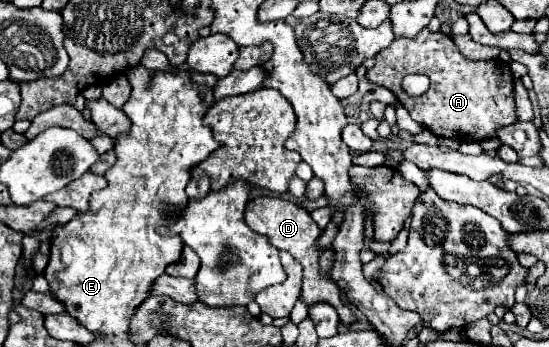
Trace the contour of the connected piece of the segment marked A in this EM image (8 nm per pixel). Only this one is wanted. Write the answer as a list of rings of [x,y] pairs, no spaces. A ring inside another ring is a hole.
[[[424,28],[416,38],[398,38],[394,40],[386,50],[382,50],[380,54],[376,54],[376,64],[372,70],[366,72],[368,82],[374,82],[378,86],[388,88],[398,102],[410,112],[412,120],[420,122],[422,126],[426,126],[430,132],[434,132],[436,136],[446,136],[446,138],[454,138],[460,142],[474,142],[474,140],[486,140],[496,136],[496,128],[498,126],[508,126],[512,122],[516,122],[516,110],[514,110],[514,90],[512,90],[512,72],[510,72],[510,64],[502,62],[502,60],[468,60],[460,54],[460,50],[456,48],[456,44],[452,42],[450,36],[436,32],[432,34],[428,28]],[[406,74],[426,74],[430,78],[430,88],[426,90],[426,94],[422,94],[420,98],[412,98],[408,94],[404,94],[402,90],[402,78]]]

